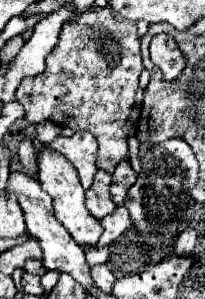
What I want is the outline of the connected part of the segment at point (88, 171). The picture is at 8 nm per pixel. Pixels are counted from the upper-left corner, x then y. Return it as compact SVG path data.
M76 132L68 138L58 136L52 142L44 144L46 148L62 154L68 162L74 164L80 184L84 190L88 190L92 186L92 178L96 174L96 152L98 152L98 144L96 138L90 132Z

